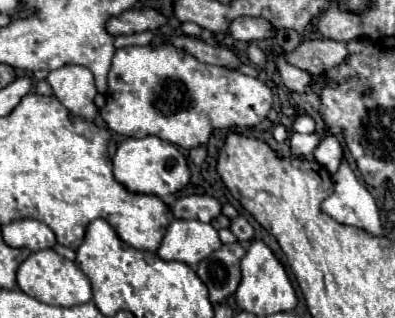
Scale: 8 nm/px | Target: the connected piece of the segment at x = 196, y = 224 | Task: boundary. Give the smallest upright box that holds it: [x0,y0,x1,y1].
[157,220,221,268]

